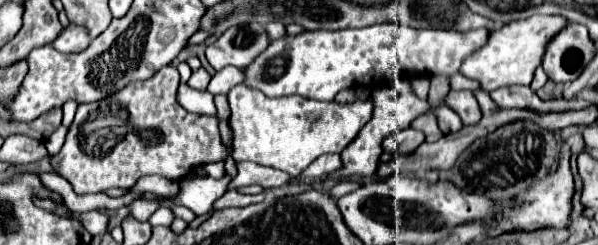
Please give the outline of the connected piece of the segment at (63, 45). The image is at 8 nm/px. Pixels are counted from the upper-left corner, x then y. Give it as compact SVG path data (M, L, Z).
M69 24L65 26L59 36L51 42L51 46L59 52L81 52L91 44L89 32L85 26L77 26L77 24Z

